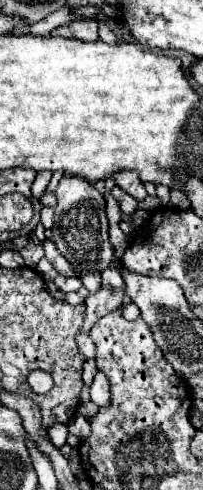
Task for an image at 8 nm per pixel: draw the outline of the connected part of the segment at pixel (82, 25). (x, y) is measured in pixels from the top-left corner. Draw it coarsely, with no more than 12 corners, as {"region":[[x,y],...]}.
{"region":[[76,19],[52,33],[78,41],[98,41],[92,19]]}

